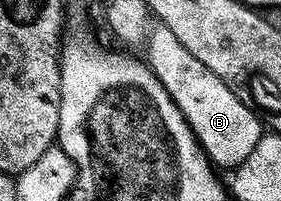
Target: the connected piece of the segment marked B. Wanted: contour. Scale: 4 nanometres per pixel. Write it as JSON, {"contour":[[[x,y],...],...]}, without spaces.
{"contour":[[[159,23],[150,30],[145,43],[146,49],[146,62],[159,77],[176,107],[185,115],[193,135],[210,162],[220,170],[233,171],[240,167],[265,133],[262,118],[260,121],[253,113],[254,108],[239,99],[230,84],[222,81],[207,65],[203,65],[184,49],[175,33],[167,26]]]}

